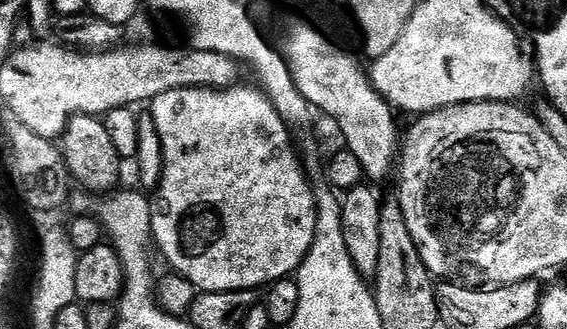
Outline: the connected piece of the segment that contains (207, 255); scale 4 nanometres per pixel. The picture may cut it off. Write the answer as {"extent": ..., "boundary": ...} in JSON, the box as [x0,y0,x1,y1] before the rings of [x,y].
{"extent":[149,84,315,292],"boundary":[[[236,84],[229,90],[170,90],[161,96],[152,98],[149,112],[157,124],[157,133],[161,135],[161,152],[165,156],[161,184],[153,198],[151,207],[151,236],[154,245],[161,253],[174,273],[185,276],[196,291],[233,292],[234,290],[253,290],[266,288],[282,278],[292,277],[305,260],[315,235],[315,192],[312,179],[307,177],[303,163],[297,153],[293,135],[286,124],[277,116],[273,104],[262,89],[250,90],[244,84]]]}

